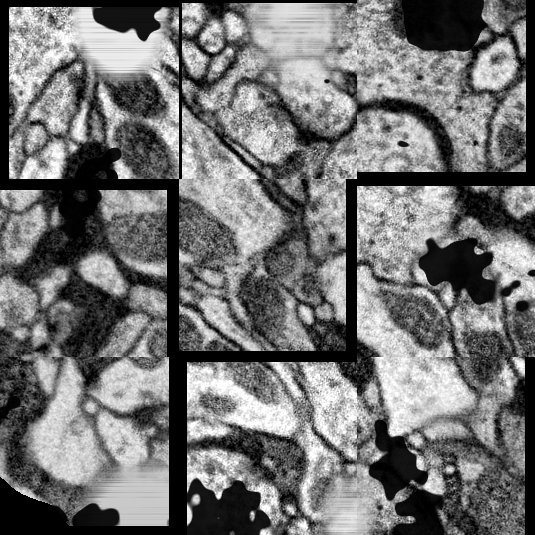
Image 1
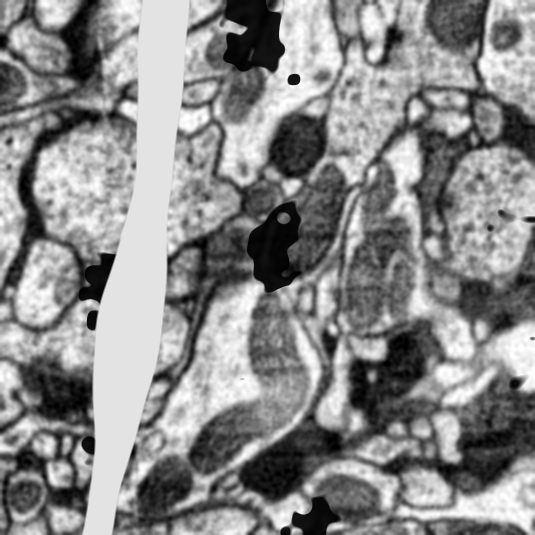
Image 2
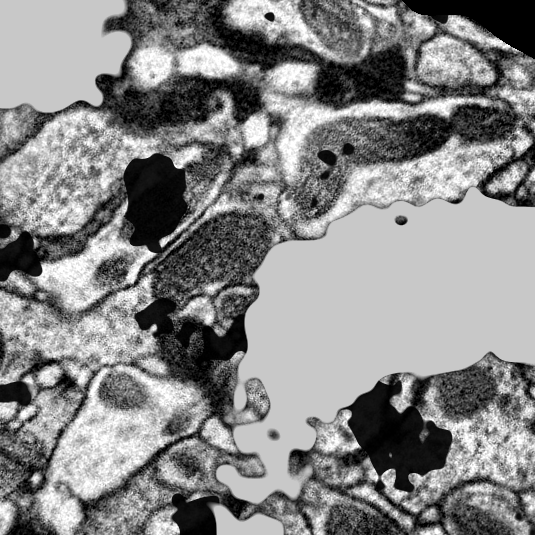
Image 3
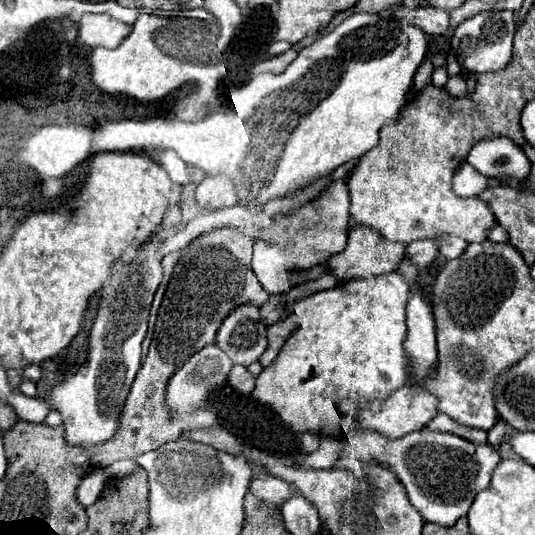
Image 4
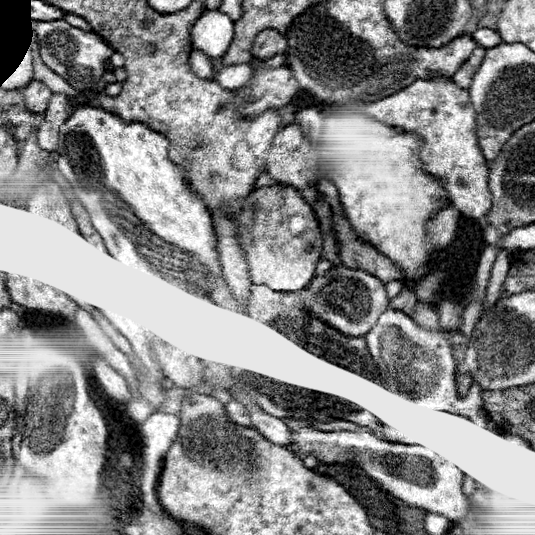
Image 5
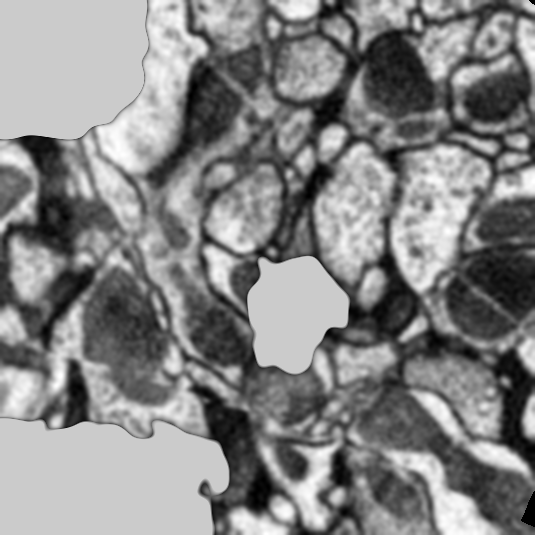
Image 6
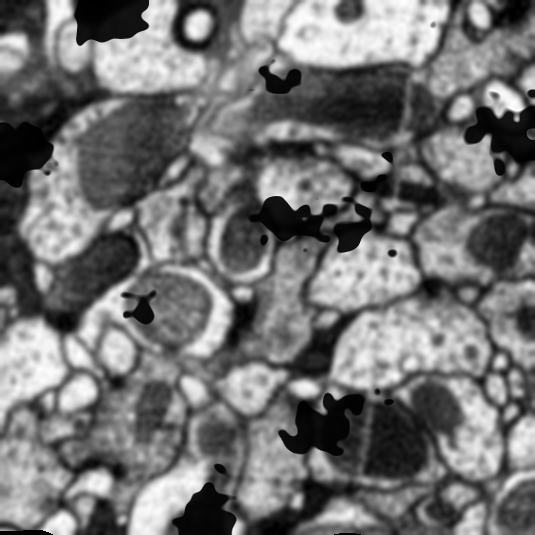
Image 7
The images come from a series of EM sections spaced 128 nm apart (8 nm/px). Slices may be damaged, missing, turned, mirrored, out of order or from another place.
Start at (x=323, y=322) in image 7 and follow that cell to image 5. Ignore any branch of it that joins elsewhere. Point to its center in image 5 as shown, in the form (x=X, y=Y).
(x=441, y=229)

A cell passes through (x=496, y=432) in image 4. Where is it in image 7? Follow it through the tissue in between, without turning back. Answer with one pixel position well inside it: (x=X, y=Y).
(x=509, y=412)

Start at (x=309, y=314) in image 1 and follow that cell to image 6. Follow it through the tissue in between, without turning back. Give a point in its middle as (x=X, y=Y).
(x=288, y=383)

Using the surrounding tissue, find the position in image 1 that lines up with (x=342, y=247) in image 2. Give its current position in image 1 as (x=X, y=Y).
(x=227, y=337)

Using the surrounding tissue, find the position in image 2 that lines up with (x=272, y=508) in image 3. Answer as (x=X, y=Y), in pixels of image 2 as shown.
(x=81, y=57)

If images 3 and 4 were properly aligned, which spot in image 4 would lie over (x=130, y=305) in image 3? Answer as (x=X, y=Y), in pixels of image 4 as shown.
(x=150, y=389)

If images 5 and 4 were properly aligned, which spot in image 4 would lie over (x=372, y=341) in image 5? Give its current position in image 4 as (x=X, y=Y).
(x=204, y=349)

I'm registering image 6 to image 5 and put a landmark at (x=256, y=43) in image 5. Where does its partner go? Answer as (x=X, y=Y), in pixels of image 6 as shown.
(x=335, y=28)

